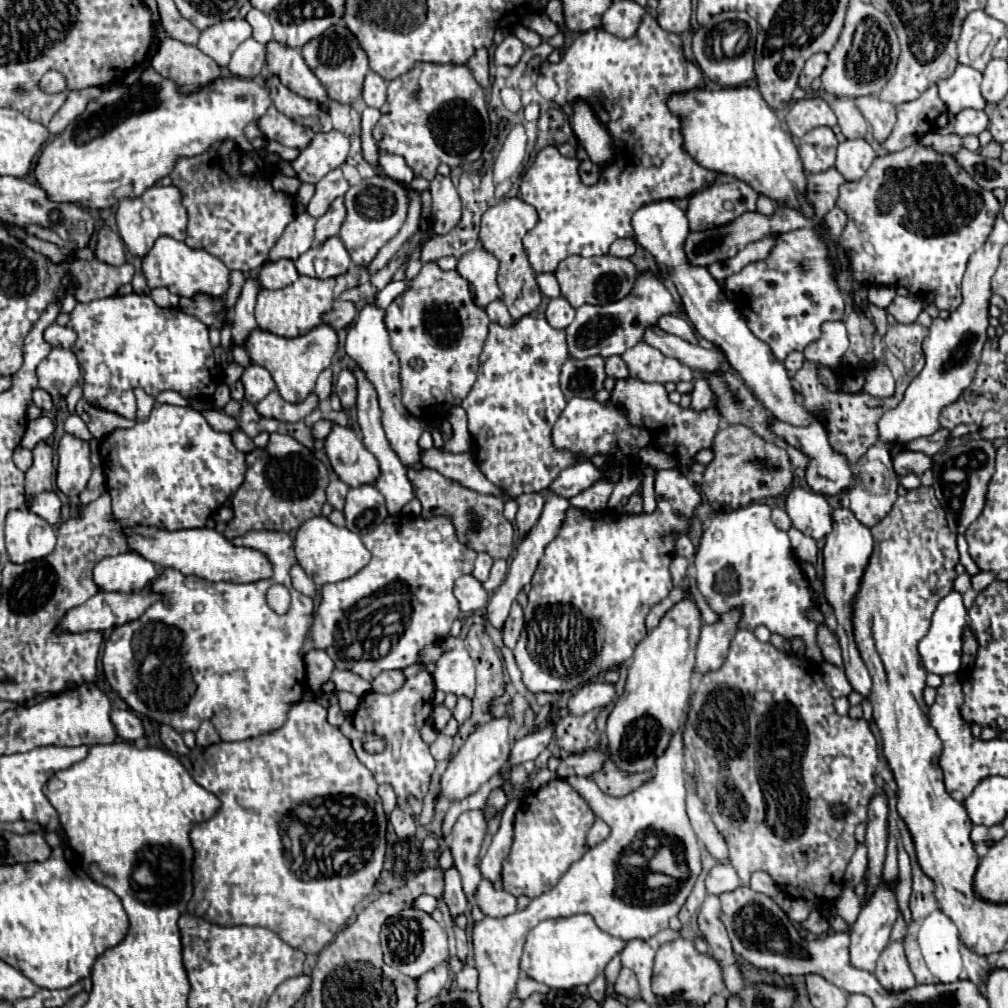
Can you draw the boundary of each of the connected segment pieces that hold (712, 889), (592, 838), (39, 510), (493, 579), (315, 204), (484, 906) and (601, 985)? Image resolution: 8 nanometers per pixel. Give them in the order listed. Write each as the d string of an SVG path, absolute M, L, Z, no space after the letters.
M716 864L706 876L706 890L714 896L732 892L738 886L740 886L740 880L736 876L736 870L732 870L730 864Z
M596 820L594 826L588 832L588 846L592 848L592 846L600 844L608 834L610 834L610 826L606 822L602 822L602 820Z
M54 492L38 494L34 498L34 502L30 504L30 512L38 514L40 518L44 518L52 526L60 524L60 508L62 508L62 502Z
M494 560L494 566L492 566L492 570L490 570L490 578L482 584L484 590L486 590L486 592L496 590L496 588L504 582L506 570L508 570L508 562L506 562L506 560Z
M340 168L328 172L316 184L316 194L312 196L312 200L308 204L308 214L314 216L314 218L320 218L336 198L340 198L340 196L344 196L348 192L348 188L350 188L350 184L346 182Z
M482 880L474 894L474 900L480 906L480 910L492 918L504 918L518 910L516 898L504 890L494 890L488 880Z
M604 974L596 976L594 982L590 982L588 990L590 990L590 996L596 1000L596 1002L602 1002L604 998L604 988L606 988L606 980L604 980Z

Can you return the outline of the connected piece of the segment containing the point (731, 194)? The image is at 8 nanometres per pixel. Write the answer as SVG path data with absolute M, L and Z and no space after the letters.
M730 180L712 184L690 196L686 216L690 220L690 230L710 230L724 226L744 212L756 210L758 194L742 180Z

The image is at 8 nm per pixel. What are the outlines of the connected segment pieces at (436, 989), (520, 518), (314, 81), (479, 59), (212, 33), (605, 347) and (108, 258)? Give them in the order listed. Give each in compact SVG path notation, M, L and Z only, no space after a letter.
M448 964L438 966L436 970L422 974L416 982L418 982L418 1002L426 1002L430 998L434 998L436 994L442 992L442 988L448 984Z
M532 492L532 494L522 494L516 498L518 502L518 514L516 514L516 524L520 534L524 536L526 532L530 532L544 508L544 496L540 492Z
M268 42L268 70L270 74L276 74L284 86L288 86L294 94L318 100L318 104L326 110L330 104L330 96L322 82L314 76L314 72L308 68L308 64L302 58L302 52L298 48L280 46L278 42Z
M486 48L476 50L476 54L466 62L466 66L472 70L472 74L480 82L480 86L486 88L488 78L490 78L490 74L488 74L488 50Z
M234 18L228 22L218 22L200 34L198 48L208 54L218 66L228 66L232 52L252 36L252 26L246 20Z
M642 274L638 276L632 292L618 300L604 306L592 306L584 304L576 310L574 322L566 328L566 340L568 340L568 352L572 358L588 358L588 356L614 356L624 354L624 350L636 346L642 342L642 332L658 322L660 316L674 312L674 298L666 290L660 276L654 274Z
M106 224L98 230L96 258L100 258L102 262L108 262L110 266L122 266L126 262L124 260L124 242L122 242L122 238L118 236L118 232L108 228Z

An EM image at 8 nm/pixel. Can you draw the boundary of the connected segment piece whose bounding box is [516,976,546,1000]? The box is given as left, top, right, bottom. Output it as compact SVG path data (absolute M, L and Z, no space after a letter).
M522 976L522 978L518 980L516 988L518 988L516 996L518 996L520 1000L524 1000L526 996L530 996L532 992L546 992L546 986L544 986L544 984L538 984L538 982L534 982L532 978L526 978L526 976Z

